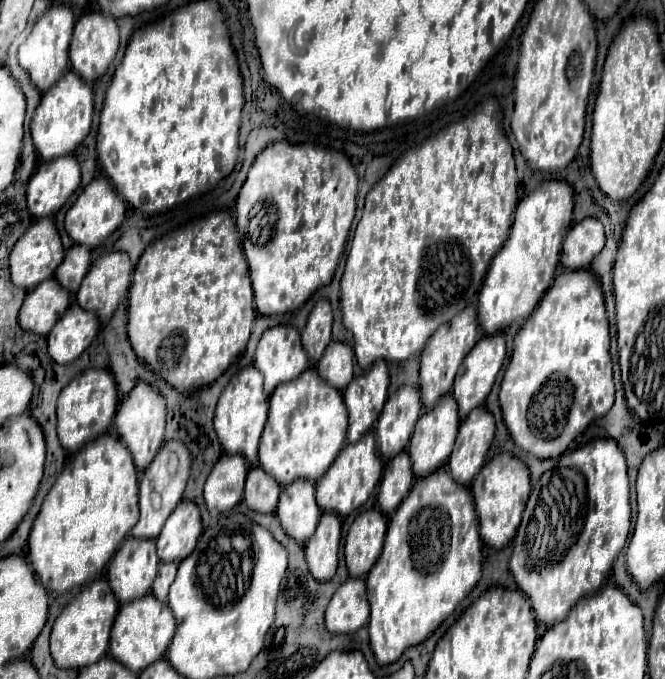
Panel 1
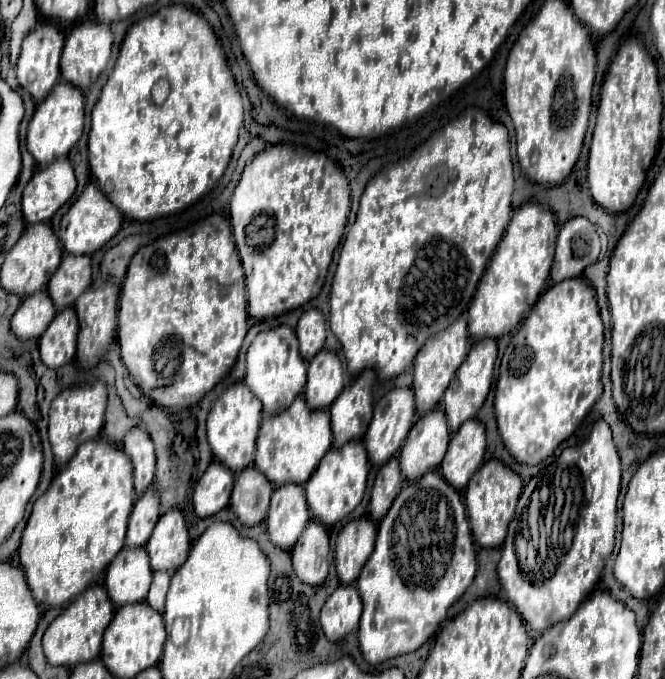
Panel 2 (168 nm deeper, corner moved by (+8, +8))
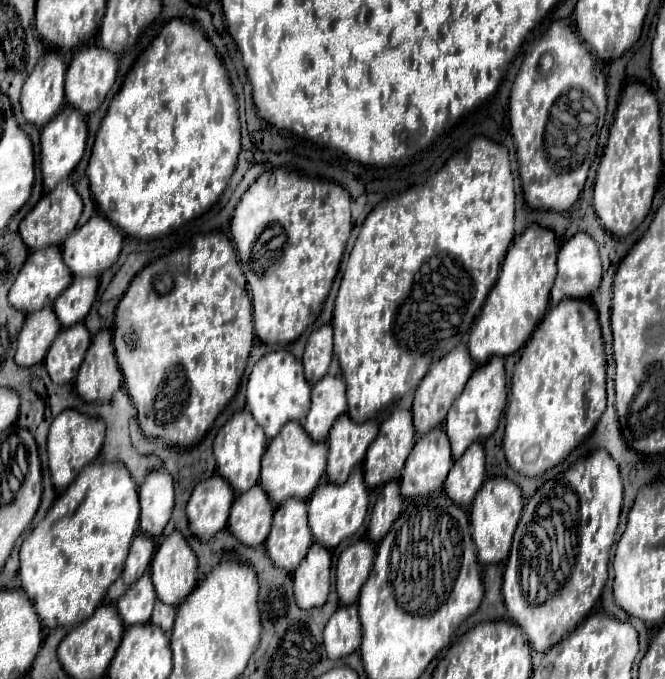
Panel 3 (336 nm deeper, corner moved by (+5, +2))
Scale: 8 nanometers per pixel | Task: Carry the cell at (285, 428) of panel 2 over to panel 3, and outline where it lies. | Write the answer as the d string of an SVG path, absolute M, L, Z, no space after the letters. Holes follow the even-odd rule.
M288 422L280 430L276 438L270 440L266 454L262 458L262 470L260 470L260 486L264 486L264 492L268 498L272 498L274 504L284 502L284 498L308 498L312 490L320 484L328 464L328 444L326 442L314 442L300 422Z

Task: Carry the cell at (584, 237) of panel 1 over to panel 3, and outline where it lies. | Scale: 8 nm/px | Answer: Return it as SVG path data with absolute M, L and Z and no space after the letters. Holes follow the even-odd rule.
M586 232L574 234L558 252L558 276L552 288L552 304L560 298L588 298L600 286L602 262L598 244Z

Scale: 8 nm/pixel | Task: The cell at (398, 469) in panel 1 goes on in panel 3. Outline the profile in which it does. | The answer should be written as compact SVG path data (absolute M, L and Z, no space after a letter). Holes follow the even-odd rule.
M398 480L384 484L384 488L380 490L378 500L374 504L370 526L368 526L368 538L372 542L380 542L380 538L384 538L384 534L390 530L392 522L396 520L396 514L400 514L402 502L404 502L404 498L402 498Z

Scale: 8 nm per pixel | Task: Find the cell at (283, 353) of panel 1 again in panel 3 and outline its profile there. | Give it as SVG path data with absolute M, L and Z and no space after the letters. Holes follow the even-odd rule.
M276 350L262 356L252 368L248 378L246 404L252 410L256 422L268 434L268 440L272 440L286 422L302 420L308 414L310 390L312 390L312 384L304 376L302 362L294 358L288 350Z

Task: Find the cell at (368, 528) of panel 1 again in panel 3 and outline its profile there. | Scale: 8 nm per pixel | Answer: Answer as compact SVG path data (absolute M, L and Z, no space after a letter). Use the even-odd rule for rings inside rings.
M362 538L350 544L338 558L336 564L336 592L340 594L340 604L356 602L360 586L366 582L372 562L376 558L376 546Z

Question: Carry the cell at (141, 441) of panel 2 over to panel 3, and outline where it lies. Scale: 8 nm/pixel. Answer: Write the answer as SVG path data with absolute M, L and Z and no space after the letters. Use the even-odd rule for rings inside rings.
M166 468L150 470L140 486L140 530L158 538L172 514L174 486Z

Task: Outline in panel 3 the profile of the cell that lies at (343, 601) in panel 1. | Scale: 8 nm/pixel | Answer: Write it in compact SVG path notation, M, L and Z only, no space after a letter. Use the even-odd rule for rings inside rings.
M340 606L324 628L324 648L328 658L338 660L352 654L360 646L358 606Z

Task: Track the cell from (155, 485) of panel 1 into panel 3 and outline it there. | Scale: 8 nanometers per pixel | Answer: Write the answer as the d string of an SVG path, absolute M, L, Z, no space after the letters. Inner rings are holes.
M140 532L134 536L132 546L130 546L130 554L126 558L126 566L122 572L122 578L128 584L132 584L136 578L140 578L140 574L144 574L150 568L154 556L154 542L148 534Z

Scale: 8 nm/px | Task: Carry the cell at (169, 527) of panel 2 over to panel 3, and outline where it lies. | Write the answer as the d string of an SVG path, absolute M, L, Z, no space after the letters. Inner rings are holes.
M174 530L156 548L150 566L158 598L162 602L178 606L198 582L196 568L196 554L188 546L186 538L178 530Z

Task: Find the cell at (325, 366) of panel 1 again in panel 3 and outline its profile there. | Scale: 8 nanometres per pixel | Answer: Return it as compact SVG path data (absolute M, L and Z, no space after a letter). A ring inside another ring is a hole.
M326 374L312 386L310 412L304 418L304 430L312 440L326 440L334 420L348 410L346 382L342 376Z

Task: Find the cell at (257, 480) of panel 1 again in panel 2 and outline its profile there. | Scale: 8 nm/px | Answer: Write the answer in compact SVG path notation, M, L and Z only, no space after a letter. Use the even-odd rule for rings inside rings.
M251 466L237 476L231 494L231 510L243 526L255 526L265 520L273 488L275 486Z

